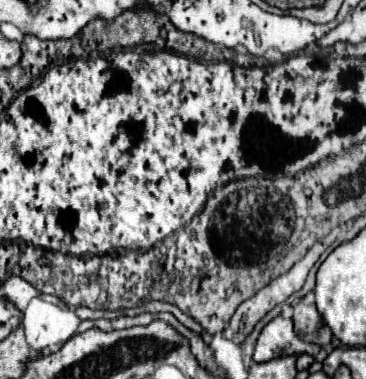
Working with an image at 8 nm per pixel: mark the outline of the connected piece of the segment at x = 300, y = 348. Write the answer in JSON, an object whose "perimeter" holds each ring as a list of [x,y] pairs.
{"perimeter":[[[280,315],[262,329],[262,333],[256,341],[254,361],[266,363],[266,361],[272,361],[272,359],[284,357],[284,355],[302,355],[302,353],[316,355],[318,351],[320,351],[318,345],[302,341],[294,331],[294,323]]]}

